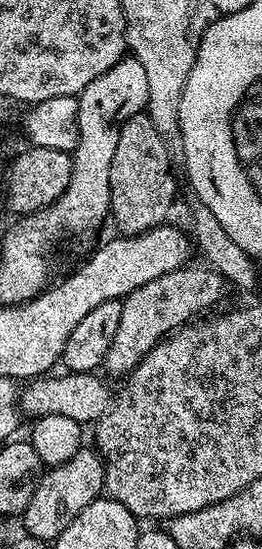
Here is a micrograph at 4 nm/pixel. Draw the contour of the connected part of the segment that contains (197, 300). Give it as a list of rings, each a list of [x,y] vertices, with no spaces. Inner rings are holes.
[[[188,264],[181,270],[165,272],[165,276],[157,276],[155,280],[149,280],[149,284],[141,284],[141,288],[129,292],[122,299],[121,320],[113,336],[113,344],[109,344],[109,352],[105,352],[105,370],[120,376],[130,374],[158,342],[198,319],[202,310],[217,305],[226,296],[229,291],[227,279],[206,265],[195,265]]]

